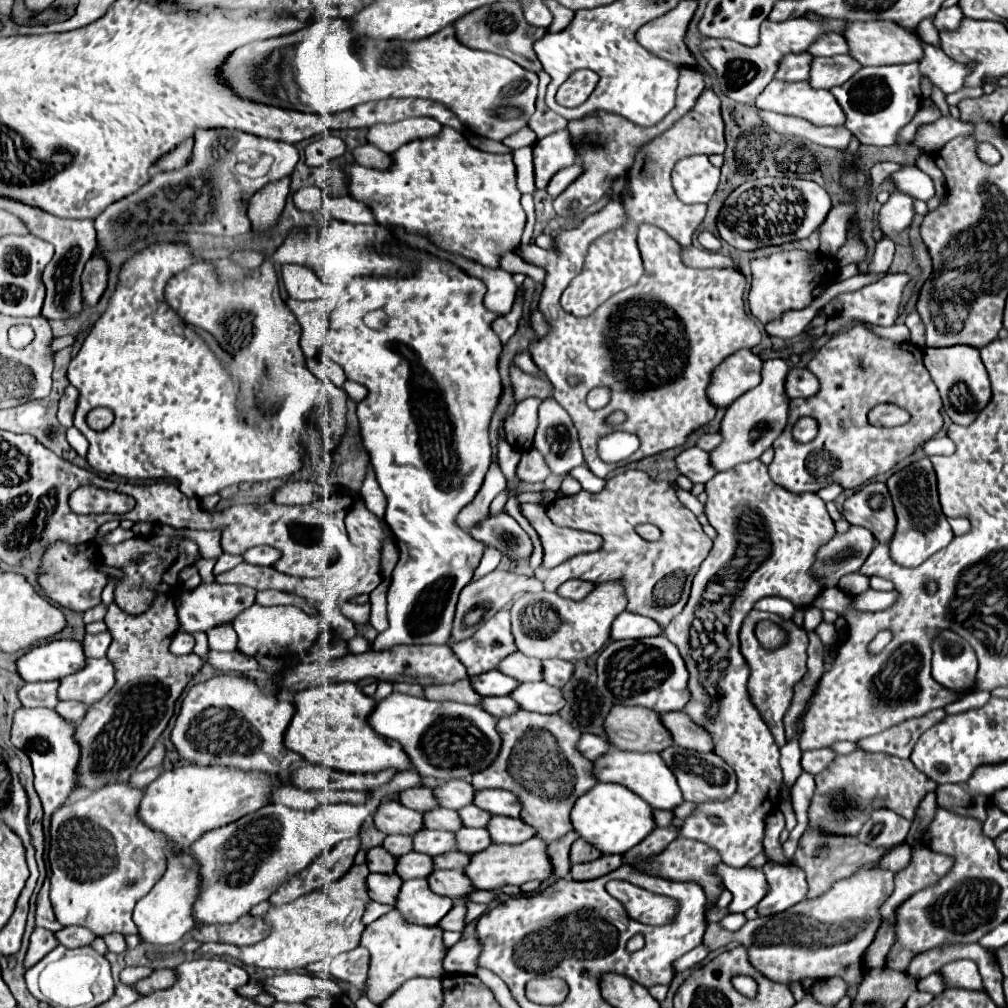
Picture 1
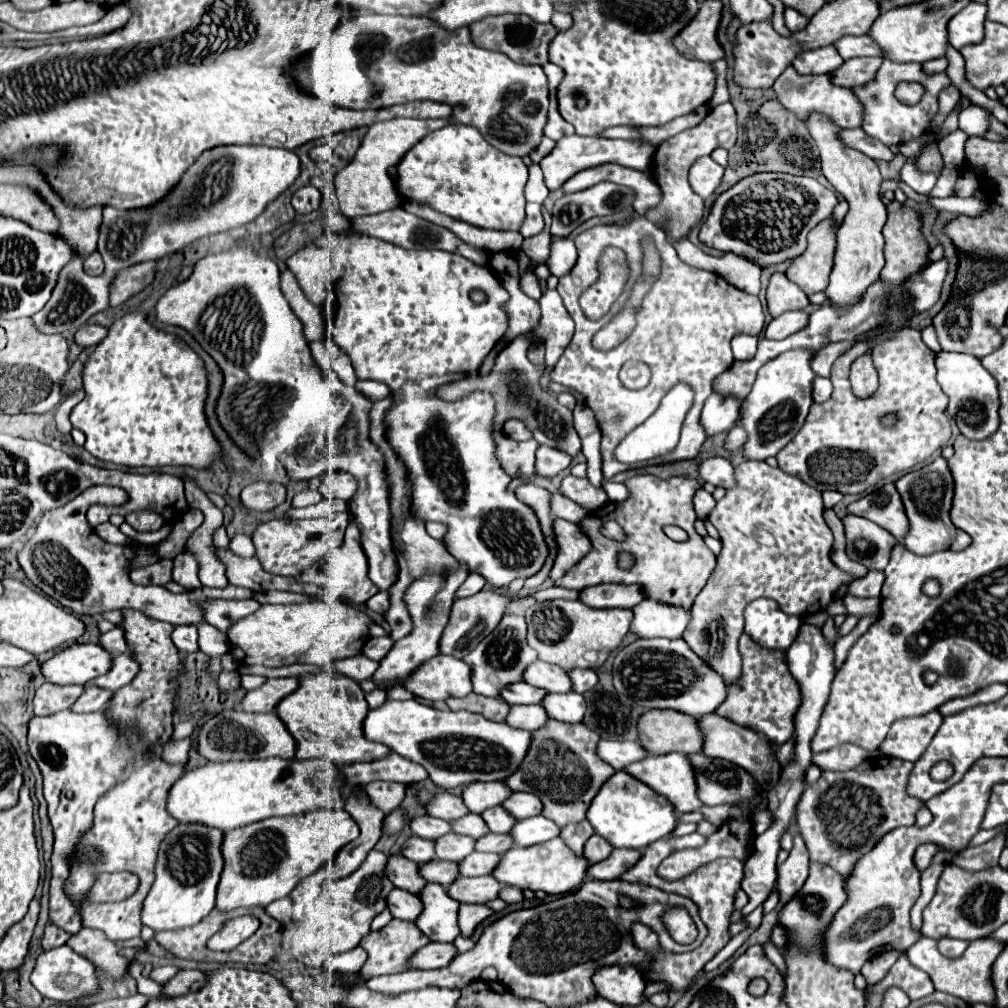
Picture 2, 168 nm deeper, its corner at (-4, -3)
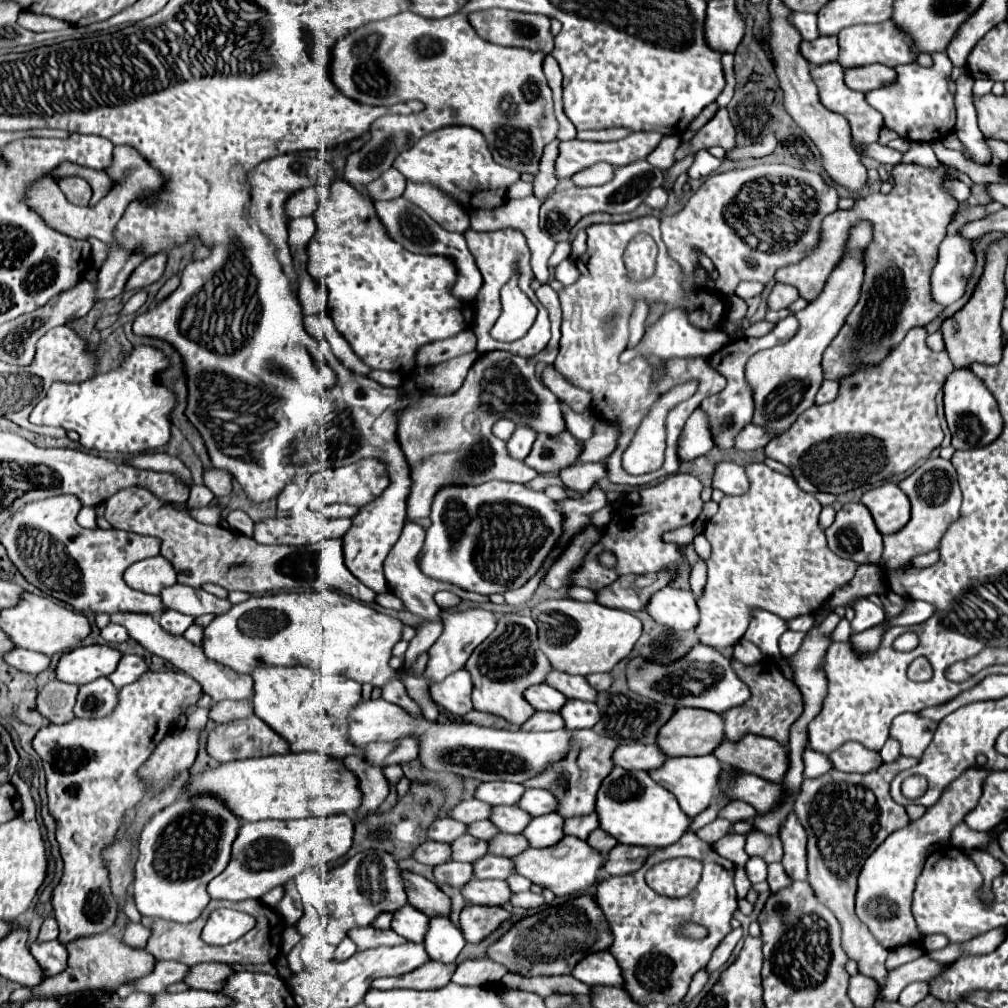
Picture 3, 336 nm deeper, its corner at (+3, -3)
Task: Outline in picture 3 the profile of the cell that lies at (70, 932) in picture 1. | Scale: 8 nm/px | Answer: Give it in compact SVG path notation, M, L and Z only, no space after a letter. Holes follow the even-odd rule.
M113 931L101 933L97 937L77 939L67 945L67 953L69 953L69 963L67 963L65 971L61 971L55 977L47 977L41 985L34 988L22 987L15 990L10 996L10 1002L26 1000L33 995L47 999L47 997L67 997L67 995L73 995L73 993L85 991L85 989L105 989L105 987L117 989L117 985L121 985L123 981L141 979L141 977L149 975L155 967L153 955L149 955L145 949L125 945L121 941L121 937L115 935Z

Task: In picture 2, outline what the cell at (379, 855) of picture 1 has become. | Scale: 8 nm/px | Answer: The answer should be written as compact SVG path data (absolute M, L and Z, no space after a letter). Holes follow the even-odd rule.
M390 855L384 873L396 887L406 889L414 895L420 893L420 889L426 885L426 881L418 873L418 865L414 861L408 861L402 855Z

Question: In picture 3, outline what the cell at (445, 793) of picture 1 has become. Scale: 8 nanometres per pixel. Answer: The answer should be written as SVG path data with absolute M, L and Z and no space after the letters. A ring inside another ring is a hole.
M481 783L475 791L475 797L489 801L489 805L515 805L525 793L523 785L517 783Z

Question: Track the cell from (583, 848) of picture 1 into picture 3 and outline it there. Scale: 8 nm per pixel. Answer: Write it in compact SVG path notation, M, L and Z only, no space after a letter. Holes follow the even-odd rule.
M595 829L593 833L589 833L587 841L589 841L589 845L593 845L593 849L597 849L597 851L601 851L605 855L617 845L617 839L613 835L605 833L603 829Z

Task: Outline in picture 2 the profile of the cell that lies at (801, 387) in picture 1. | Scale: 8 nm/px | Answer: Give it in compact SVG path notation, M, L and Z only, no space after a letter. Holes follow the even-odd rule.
M816 377L814 383L812 383L812 399L814 399L814 403L824 403L830 395L832 395L832 383L830 383L830 379Z

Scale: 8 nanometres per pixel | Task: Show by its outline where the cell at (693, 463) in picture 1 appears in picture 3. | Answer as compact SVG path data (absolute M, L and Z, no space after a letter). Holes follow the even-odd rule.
M721 463L715 469L713 487L721 489L725 495L743 495L749 489L749 479L745 475L745 467L735 463Z

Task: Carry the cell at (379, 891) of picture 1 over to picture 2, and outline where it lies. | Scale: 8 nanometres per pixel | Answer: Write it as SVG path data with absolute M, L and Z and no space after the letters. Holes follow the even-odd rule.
M392 889L386 897L388 909L396 919L406 919L406 921L416 921L420 915L420 899L404 889Z

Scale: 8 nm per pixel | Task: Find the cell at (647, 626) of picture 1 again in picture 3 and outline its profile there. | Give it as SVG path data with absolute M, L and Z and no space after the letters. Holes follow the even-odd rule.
M665 587L651 597L645 611L675 631L687 631L699 623L697 599L689 589Z

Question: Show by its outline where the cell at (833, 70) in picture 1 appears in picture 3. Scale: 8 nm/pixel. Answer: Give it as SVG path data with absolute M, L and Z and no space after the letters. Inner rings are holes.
M867 65L861 69L847 69L845 71L845 85L853 91L861 91L861 93L869 93L873 89L885 87L889 83L893 83L893 79L897 77L897 71L893 67L885 67L885 65Z

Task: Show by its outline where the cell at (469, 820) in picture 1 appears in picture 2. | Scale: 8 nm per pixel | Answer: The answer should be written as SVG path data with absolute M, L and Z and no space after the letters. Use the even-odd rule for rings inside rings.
M502 807L486 809L484 813L480 813L480 817L486 821L486 825L492 833L508 833L508 829L512 829L512 825L516 823L516 819L510 817L508 811Z

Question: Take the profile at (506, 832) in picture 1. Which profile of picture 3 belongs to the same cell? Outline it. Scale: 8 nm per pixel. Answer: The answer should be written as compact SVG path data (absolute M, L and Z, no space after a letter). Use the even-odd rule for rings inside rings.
M549 813L535 817L529 823L529 829L525 829L525 837L529 839L531 847L551 847L559 843L565 833L563 833L563 817L559 813Z

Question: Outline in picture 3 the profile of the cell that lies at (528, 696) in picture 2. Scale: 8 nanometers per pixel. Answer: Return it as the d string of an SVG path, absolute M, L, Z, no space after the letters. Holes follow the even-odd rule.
M535 685L533 689L525 691L525 699L537 711L561 711L561 707L567 703L567 697L551 685Z

